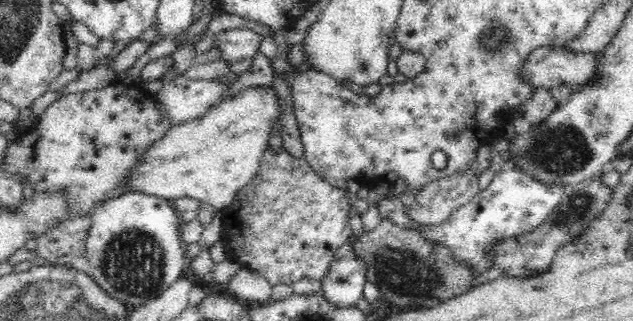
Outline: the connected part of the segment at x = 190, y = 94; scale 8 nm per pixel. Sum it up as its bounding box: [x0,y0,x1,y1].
[154,71,231,125]

